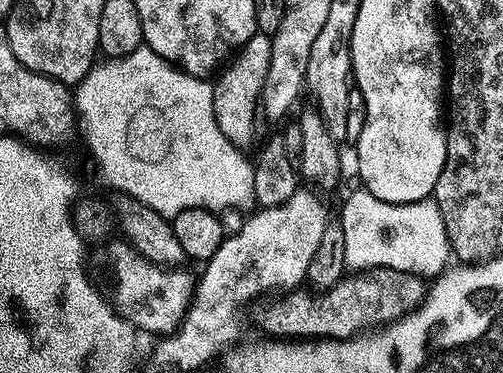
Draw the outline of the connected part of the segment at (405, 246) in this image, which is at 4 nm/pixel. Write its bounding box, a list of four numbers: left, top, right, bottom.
[339,187,451,279]

